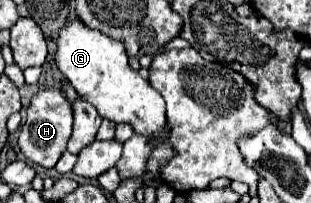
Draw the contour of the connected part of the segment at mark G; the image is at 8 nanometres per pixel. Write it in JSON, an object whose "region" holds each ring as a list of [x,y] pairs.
{"region":[[[74,17],[66,21],[64,27],[58,31],[54,63],[58,71],[74,85],[76,93],[98,109],[102,119],[128,123],[132,125],[134,133],[150,139],[154,149],[152,157],[146,161],[146,175],[142,177],[142,181],[144,185],[160,185],[162,167],[174,157],[174,147],[168,141],[164,99],[146,79],[140,77],[138,71],[128,65],[124,45],[116,39],[110,39],[98,29],[86,27],[78,17]]]}

